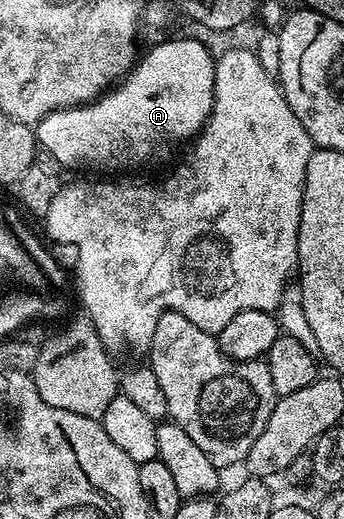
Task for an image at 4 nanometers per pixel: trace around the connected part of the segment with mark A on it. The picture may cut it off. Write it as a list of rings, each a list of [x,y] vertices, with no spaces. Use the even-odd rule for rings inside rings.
[[[165,40],[155,45],[146,56],[144,53],[128,76],[112,90],[88,104],[76,108],[60,108],[37,121],[37,143],[44,151],[46,148],[49,151],[46,153],[61,166],[118,164],[125,168],[128,164],[141,164],[160,144],[169,144],[172,140],[188,141],[201,131],[213,109],[214,63],[214,53],[209,53],[197,40]]]

